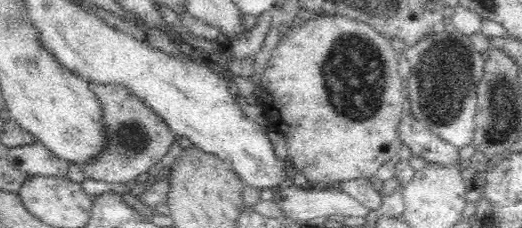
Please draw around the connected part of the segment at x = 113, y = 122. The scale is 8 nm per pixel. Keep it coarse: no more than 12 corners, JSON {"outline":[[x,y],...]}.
{"outline":[[90,81],[104,148],[84,180],[126,185],[174,144],[164,119],[124,85]]}

